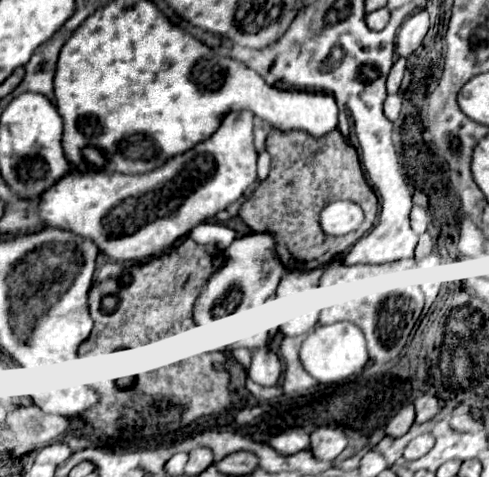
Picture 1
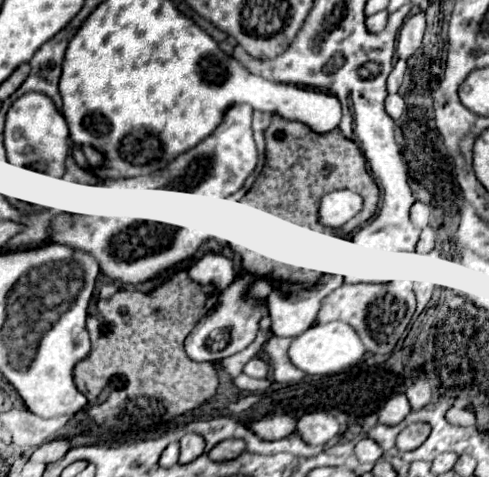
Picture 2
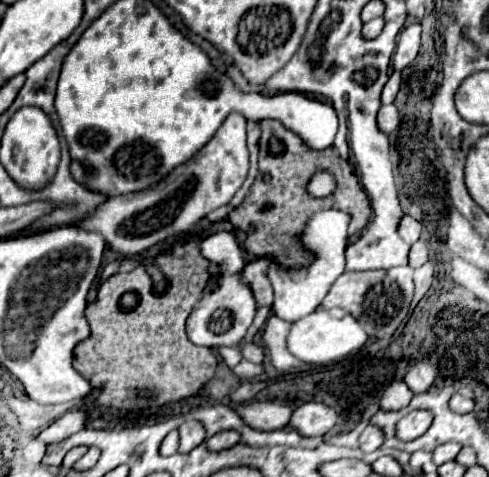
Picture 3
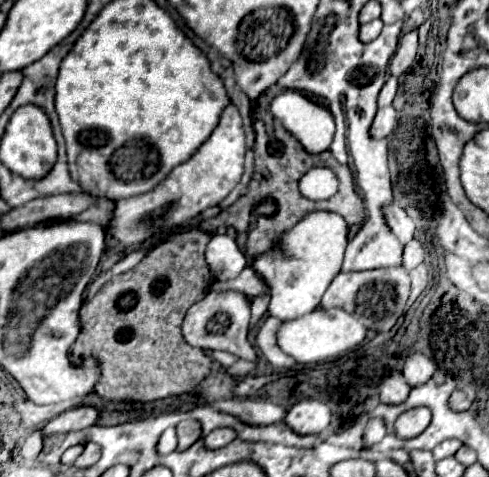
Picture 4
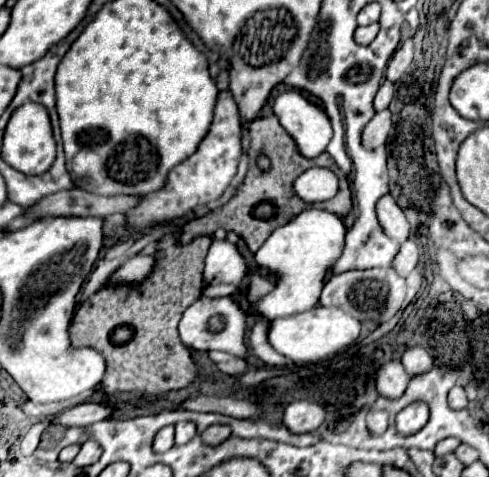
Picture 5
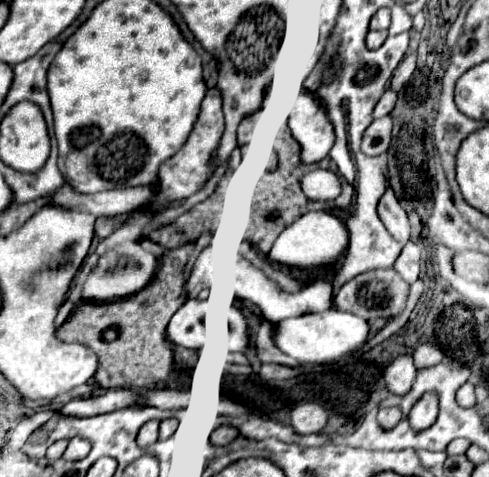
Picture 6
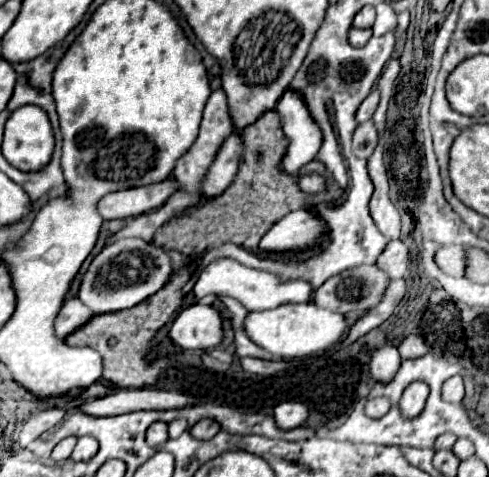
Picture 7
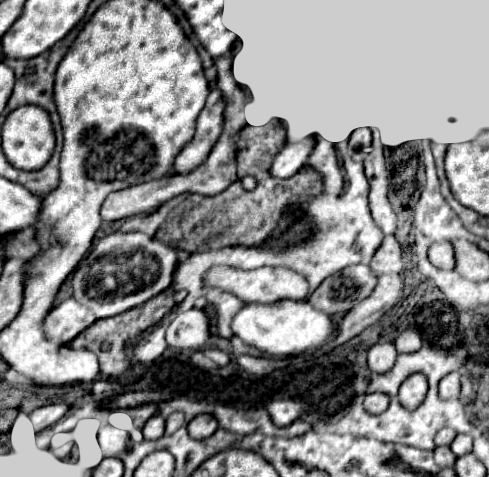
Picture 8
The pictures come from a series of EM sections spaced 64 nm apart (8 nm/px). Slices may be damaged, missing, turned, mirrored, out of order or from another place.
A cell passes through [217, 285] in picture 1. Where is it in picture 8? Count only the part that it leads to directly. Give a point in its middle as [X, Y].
[192, 330]

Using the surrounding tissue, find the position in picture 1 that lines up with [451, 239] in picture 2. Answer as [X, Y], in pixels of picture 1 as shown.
[446, 243]

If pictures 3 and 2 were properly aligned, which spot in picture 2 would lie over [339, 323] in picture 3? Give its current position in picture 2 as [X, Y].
[336, 334]

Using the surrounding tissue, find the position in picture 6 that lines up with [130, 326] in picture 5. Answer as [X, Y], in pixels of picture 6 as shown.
[124, 324]

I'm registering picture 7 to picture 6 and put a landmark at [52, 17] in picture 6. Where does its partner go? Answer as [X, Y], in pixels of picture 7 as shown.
[58, 18]

